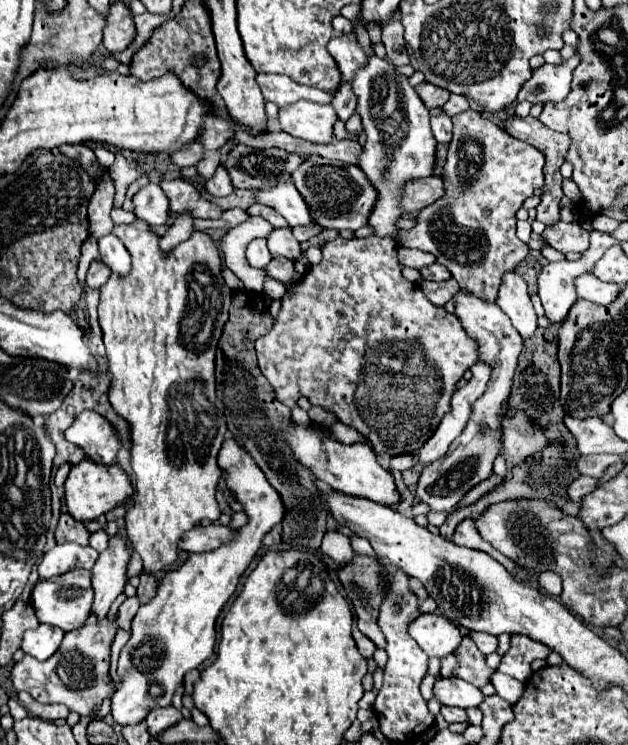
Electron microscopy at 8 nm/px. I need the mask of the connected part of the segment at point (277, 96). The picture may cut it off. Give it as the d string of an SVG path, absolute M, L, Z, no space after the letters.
M258 74L256 82L258 82L264 98L270 100L270 102L276 102L278 106L286 106L286 104L298 102L300 98L312 100L312 102L320 102L320 104L330 104L332 102L332 94L330 92L324 92L320 88L310 88L310 86L296 84L288 76Z

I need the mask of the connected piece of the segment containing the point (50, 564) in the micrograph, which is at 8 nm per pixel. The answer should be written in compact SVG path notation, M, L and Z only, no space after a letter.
M74 542L56 544L52 550L46 552L46 558L38 564L40 578L52 578L66 574L74 568L90 570L98 558L98 552L90 546L78 546Z

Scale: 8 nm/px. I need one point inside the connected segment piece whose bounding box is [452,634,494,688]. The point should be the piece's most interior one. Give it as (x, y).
(471, 666)

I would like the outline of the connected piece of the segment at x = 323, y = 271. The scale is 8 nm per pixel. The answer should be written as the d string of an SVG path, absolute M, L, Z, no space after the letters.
M376 236L350 238L350 240L336 238L336 240L328 242L322 248L322 262L318 266L312 266L308 270L308 274L302 276L302 280L296 284L292 296L282 298L282 304L280 304L280 310L278 310L272 330L256 340L258 366L260 366L262 374L266 376L266 380L274 386L276 398L282 404L292 408L292 404L296 404L296 400L304 396L310 400L312 406L322 406L322 408L330 410L338 418L338 422L358 430L376 454L388 454L388 456L400 456L400 454L418 456L422 442L426 442L426 438L430 438L430 434L434 434L440 420L450 412L450 396L454 394L456 384L464 376L464 372L470 370L470 366L474 366L476 350L478 350L478 346L474 346L474 340L470 340L464 334L460 320L454 314L448 314L444 308L430 304L430 300L422 294L422 290L416 284L408 282L400 274L400 266L396 260L396 242L392 238L376 238Z

